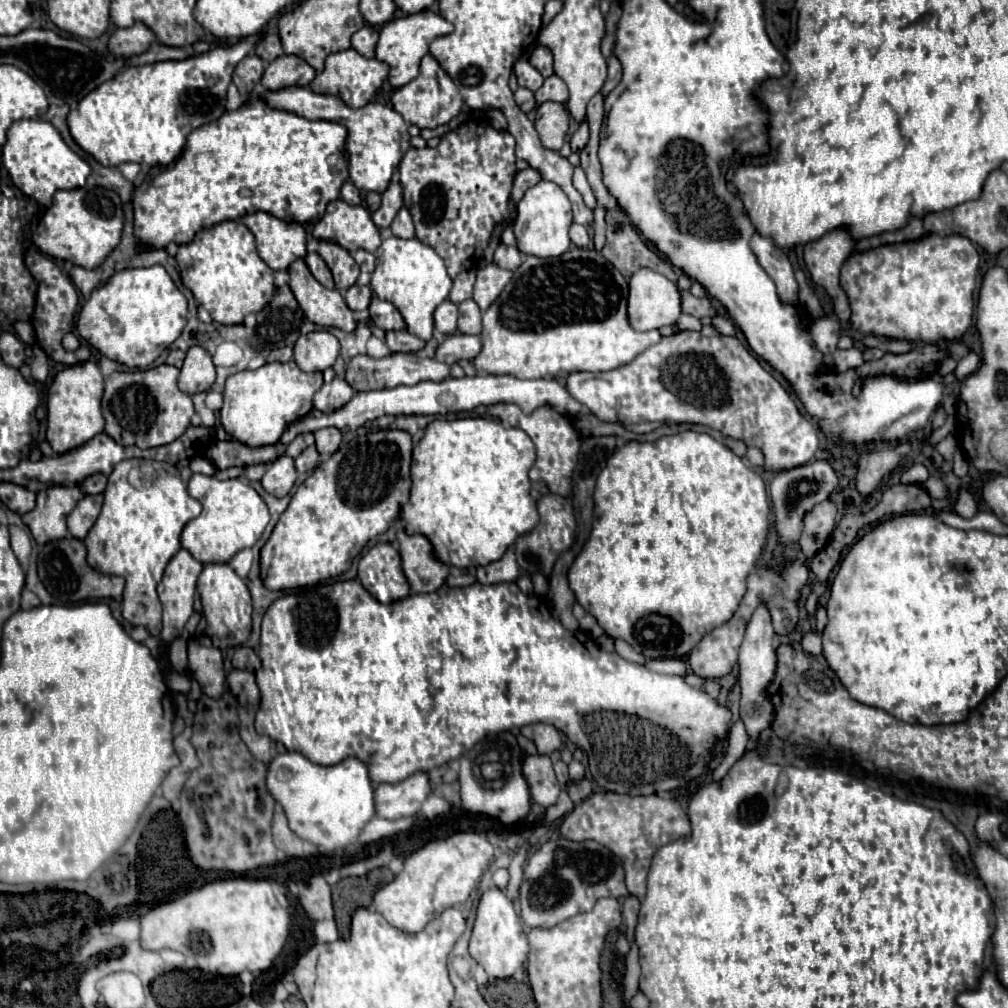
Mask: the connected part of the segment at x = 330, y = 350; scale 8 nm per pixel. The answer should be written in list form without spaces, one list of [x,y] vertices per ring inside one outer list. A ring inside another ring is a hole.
[[[312,331],[302,335],[294,347],[294,361],[304,371],[324,371],[334,365],[340,343],[330,331]]]

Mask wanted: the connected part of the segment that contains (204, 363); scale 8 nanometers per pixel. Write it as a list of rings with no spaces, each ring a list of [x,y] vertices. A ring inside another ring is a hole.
[[[198,345],[190,347],[184,359],[184,365],[180,369],[180,377],[178,377],[180,391],[188,395],[208,391],[214,379],[216,379],[216,369],[214,369],[210,353]]]

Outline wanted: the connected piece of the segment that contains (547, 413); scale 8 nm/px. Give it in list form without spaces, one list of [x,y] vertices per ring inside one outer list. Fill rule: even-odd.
[[[496,403],[496,405],[490,405],[488,413],[494,415],[494,417],[498,417],[500,421],[512,425],[512,427],[524,429],[530,435],[530,439],[534,441],[538,457],[536,457],[536,463],[534,463],[534,467],[530,471],[530,479],[536,481],[536,483],[546,485],[556,495],[572,497],[572,473],[576,469],[578,451],[580,451],[580,445],[582,445],[582,435],[574,427],[572,417],[558,413],[552,407],[548,407],[548,405],[538,407],[536,411],[532,411],[530,415],[526,415],[514,403]]]

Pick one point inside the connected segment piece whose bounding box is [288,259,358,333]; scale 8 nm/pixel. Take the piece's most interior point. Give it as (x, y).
(326, 307)

